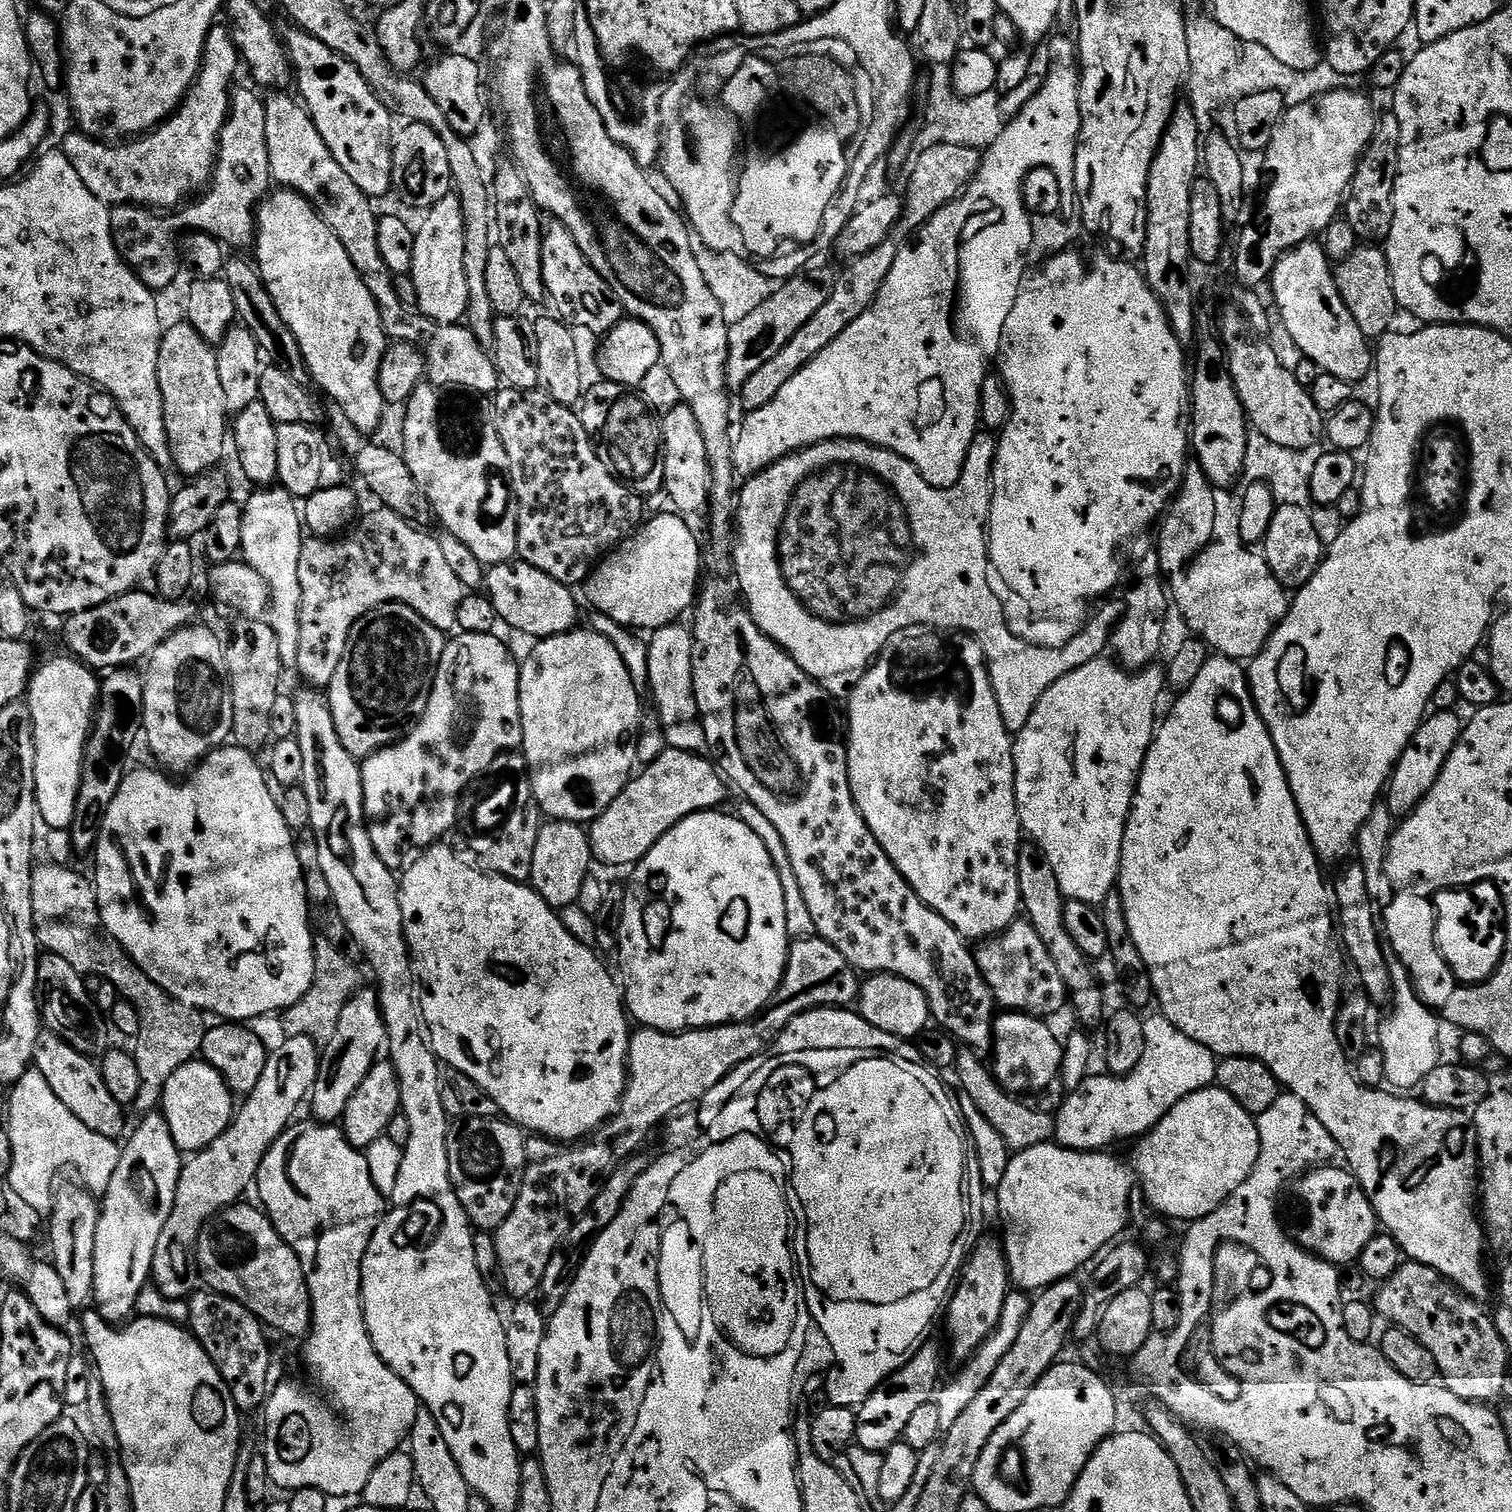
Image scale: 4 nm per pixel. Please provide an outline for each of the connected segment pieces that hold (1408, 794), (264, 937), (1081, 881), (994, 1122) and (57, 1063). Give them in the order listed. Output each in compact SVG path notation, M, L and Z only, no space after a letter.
M1452 710L1433 711L1420 725L1406 750L1402 750L1396 769L1386 785L1386 803L1393 817L1403 818L1410 815L1422 802L1422 798L1430 794L1434 782L1438 782L1438 774L1442 766L1446 766L1446 758L1450 758L1454 746L1462 739L1462 720L1456 714Z
M239 746L215 748L196 765L196 780L184 784L184 788L176 788L176 784L170 783L170 775L155 767L140 768L137 772L129 771L122 786L118 786L118 794L114 794L114 802L110 802L106 810L100 827L100 837L94 849L94 887L104 931L166 995L180 1004L198 1009L202 1014L213 1012L220 1016L216 1018L224 1022L252 1022L248 1020L268 1016L271 1012L287 1012L310 990L315 974L314 929L308 918L304 867L298 862L294 832L288 828L286 819L282 816L277 797L272 797L272 792L268 789L270 780L261 761L259 764L252 756L255 755L249 749Z
M1091 660L1086 666L1078 666L1078 670L1058 678L1058 682L1042 694L1038 706L1034 706L1030 722L1026 722L1021 732L1015 733L1012 745L1016 809L1021 829L1040 849L1046 862L1050 862L1054 874L1058 874L1058 886L1065 897L1093 906L1100 906L1117 887L1126 822L1132 799L1136 797L1136 783L1140 780L1140 771L1158 724L1156 699L1166 688L1163 667L1149 666L1131 672L1109 660Z
M1163 1014L1155 1015L1144 1020L1142 1058L1138 1058L1138 1066L1134 1066L1134 1070L1130 1070L1130 1074L1125 1076L1103 1074L1104 1076L1092 1076L1089 1080L1084 1080L1084 1075L1088 1072L1088 1055L1092 1052L1092 1044L1088 1041L1089 1033L1079 1030L1080 1032L1072 1032L1068 1037L1066 1035L1063 1037L1062 1084L1064 1080L1066 1087L1077 1088L1065 1098L1064 1105L1057 1110L1056 1120L1048 1112L1039 1112L1036 1108L1027 1108L1026 1105L1019 1104L1016 1101L1019 1099L1013 1098L997 1084L996 1077L990 1071L989 1065L976 1053L965 1047L961 1047L956 1053L954 1075L960 1079L961 1089L959 1091L968 1096L970 1102L974 1102L974 1106L978 1106L978 1114L982 1114L982 1118L986 1118L986 1122L990 1122L990 1126L994 1126L994 1130L998 1130L1002 1142L1006 1142L1008 1151L1012 1154L1030 1150L1039 1144L1047 1144L1053 1137L1055 1143L1062 1148L1072 1148L1076 1152L1099 1152L1109 1147L1108 1128L1112 1132L1121 1132L1122 1135L1133 1136L1133 1138L1147 1136L1150 1129L1175 1104L1182 1102L1182 1098L1186 1098L1206 1086L1206 1080L1204 1080L1205 1048L1198 1042L1194 1042L1194 1038L1182 1034L1182 1030L1178 1030L1178 1026L1174 1026Z
M41 1031L40 1037L34 1042L34 1058L32 1059L35 1071L46 1078L50 1090L58 1094L62 1106L87 1126L94 1130L94 1134L102 1134L106 1138L116 1140L119 1132L124 1128L125 1109L114 1102L114 1094L106 1090L106 1082L102 1078L97 1061L90 1056L83 1056L77 1048L69 1046L65 1040L58 1038L53 1032Z

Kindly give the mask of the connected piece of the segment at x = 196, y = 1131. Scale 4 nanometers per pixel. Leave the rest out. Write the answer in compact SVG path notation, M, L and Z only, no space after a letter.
M207 1061L186 1063L171 1074L162 1090L160 1108L176 1148L184 1154L195 1154L215 1142L232 1122L236 1108L232 1099L228 1084Z

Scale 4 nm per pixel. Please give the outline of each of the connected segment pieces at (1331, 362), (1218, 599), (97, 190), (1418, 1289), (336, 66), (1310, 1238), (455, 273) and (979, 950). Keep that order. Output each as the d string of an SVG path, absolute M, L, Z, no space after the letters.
M1319 243L1300 244L1281 256L1280 261L1276 263L1276 269L1272 271L1271 284L1272 300L1280 311L1280 320L1284 323L1289 338L1296 343L1296 348L1300 351L1299 355L1303 359L1314 361L1321 373L1349 382L1357 382L1356 380L1362 379L1367 372L1369 375L1373 371L1374 352L1370 347L1369 337L1364 336L1362 330L1358 330L1358 322L1354 322L1350 310L1346 310L1346 302L1342 302L1342 294L1338 294L1333 265Z
M1213 542L1203 548L1173 579L1176 581L1170 584L1170 600L1188 623L1189 633L1202 638L1213 653L1248 662L1264 649L1264 643L1284 621L1290 596L1259 551L1235 543Z
M224 26L213 27L206 38L195 83L179 108L163 124L127 142L116 142L113 148L108 144L95 144L91 135L76 130L64 140L64 157L78 170L78 178L86 182L86 190L103 204L135 204L149 210L172 210L191 201L197 193L207 189L211 181L216 152L220 148L220 131L228 120L230 93L234 87L232 79L241 64L240 51L236 49L231 31Z
M1415 1262L1401 1263L1400 1269L1389 1280L1383 1281L1379 1288L1380 1293L1374 1301L1375 1311L1380 1316L1384 1315L1389 1320L1389 1325L1413 1336L1433 1355L1443 1387L1458 1394L1458 1398L1482 1405L1487 1405L1492 1402L1488 1400L1496 1400L1503 1394L1504 1387L1508 1384L1510 1353L1506 1350L1504 1339L1498 1334L1495 1319L1489 1313L1487 1316L1477 1301L1471 1296L1465 1296L1455 1284L1445 1280L1433 1268Z
M292 26L289 29L288 33L283 33L282 43L294 73L294 84L296 80L296 88L300 91L299 99L312 117L318 134L358 190L370 198L386 195L392 188L393 113L378 102L366 78L362 78L359 70L346 58L301 28Z
M1317 1166L1291 1181L1282 1200L1282 1224L1288 1235L1313 1256L1337 1266L1355 1265L1366 1242L1378 1234L1376 1211L1351 1171L1328 1167L1332 1166Z
M455 194L442 198L423 213L424 221L415 229L414 256L410 273L417 290L415 307L419 315L435 324L460 324L468 314L469 287L466 286L466 266L464 265L464 215L460 199Z
M1017 919L1004 932L979 941L975 945L974 955L978 970L992 992L993 1001L999 1007L1001 1004L1004 1010L1049 1018L1069 1003L1068 988L1062 982L1062 974L1058 974L1058 966L1054 966L1054 958L1050 958L1046 942L1038 938L1038 930L1034 930L1027 919Z

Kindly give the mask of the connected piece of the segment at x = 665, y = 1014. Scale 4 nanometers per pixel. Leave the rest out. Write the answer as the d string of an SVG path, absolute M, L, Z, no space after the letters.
M713 810L710 812L695 812L686 817L682 822L675 824L670 831L655 844L652 849L640 859L640 863L631 869L632 881L626 884L624 893L624 913L622 914L620 940L618 947L618 957L624 963L624 976L628 979L628 985L623 985L622 1000L626 1005L626 1011L637 1025L646 1028L656 1028L660 1032L686 1032L693 1028L716 1028L720 1024L741 1024L743 1020L751 1020L753 1016L757 1016L762 1009L770 1002L770 998L778 990L778 986L784 977L784 971L788 965L788 949L790 947L790 937L786 930L786 898L782 898L782 878L778 878L778 870L774 870L774 862L770 858L770 850L766 850L766 845L762 842L762 838L758 838L758 834L754 834L754 830L750 830L750 826L746 826L746 822L742 822L739 815L732 814L727 816L724 810Z

